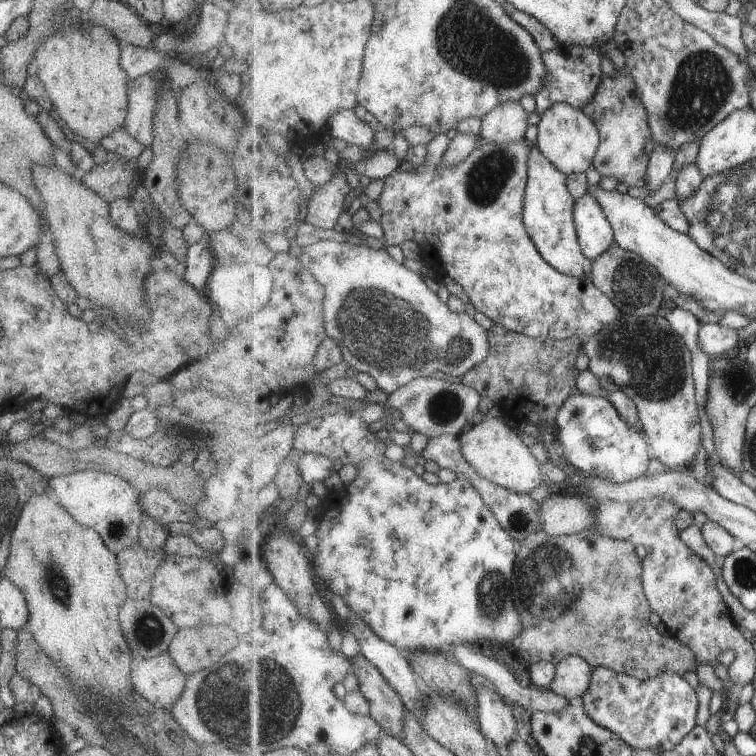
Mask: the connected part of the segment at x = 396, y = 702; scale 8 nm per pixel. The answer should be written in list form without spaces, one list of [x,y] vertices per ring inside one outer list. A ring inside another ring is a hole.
[[[363,651],[354,656],[353,672],[360,681],[360,689],[371,704],[371,716],[385,732],[400,737],[405,726],[405,707],[402,696],[381,674],[373,662],[369,662]]]

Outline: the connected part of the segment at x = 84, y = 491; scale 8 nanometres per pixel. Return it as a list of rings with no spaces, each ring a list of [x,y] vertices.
[[[83,469],[68,475],[50,477],[50,486],[51,499],[57,502],[61,508],[65,508],[75,522],[79,522],[85,528],[95,530],[103,544],[112,553],[122,552],[125,548],[129,548],[129,546],[133,546],[135,542],[138,542],[137,528],[139,528],[141,512],[143,511],[140,505],[140,494],[119,476],[93,469]]]

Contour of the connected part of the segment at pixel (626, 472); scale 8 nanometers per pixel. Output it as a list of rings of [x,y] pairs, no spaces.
[[[579,392],[567,398],[559,410],[557,426],[557,451],[579,471],[615,484],[647,474],[653,456],[646,434],[631,426],[606,397]]]

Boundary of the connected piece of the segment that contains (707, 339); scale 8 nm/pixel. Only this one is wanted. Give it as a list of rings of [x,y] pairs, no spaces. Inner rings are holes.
[[[727,322],[725,323],[703,323],[698,334],[698,343],[702,352],[710,358],[725,354],[738,345],[744,345],[739,339],[737,330]]]

